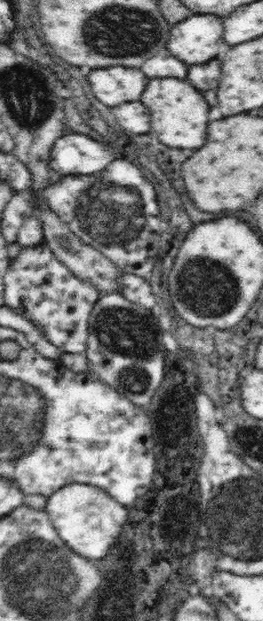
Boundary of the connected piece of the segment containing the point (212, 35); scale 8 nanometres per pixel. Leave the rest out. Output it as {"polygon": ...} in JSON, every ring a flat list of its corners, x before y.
{"polygon":[[191,16,174,24,167,48,185,64,203,64,217,56,215,42,221,36,223,20,219,16]]}

